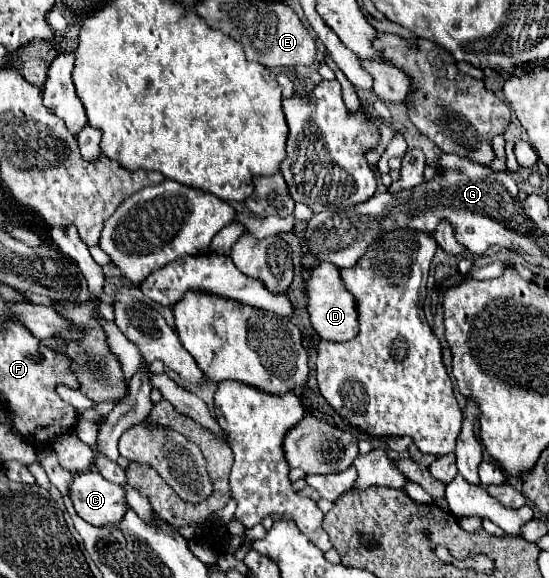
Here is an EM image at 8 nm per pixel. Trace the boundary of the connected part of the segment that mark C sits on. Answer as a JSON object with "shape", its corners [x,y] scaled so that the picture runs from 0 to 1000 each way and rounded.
{"shape":[[[169,813],[133,820],[126,862],[137,886],[169,910],[217,903],[231,882],[228,848]]]}

